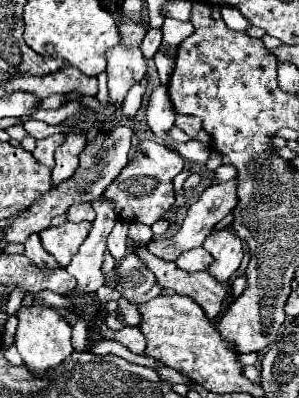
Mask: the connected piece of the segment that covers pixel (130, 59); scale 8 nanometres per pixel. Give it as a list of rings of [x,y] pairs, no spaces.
[[[123,16],[123,24],[119,26],[121,42],[119,46],[107,52],[107,76],[109,76],[109,98],[111,104],[121,106],[129,88],[137,84],[145,72],[147,62],[141,54],[141,40],[145,30],[141,24],[135,24],[127,16]]]

